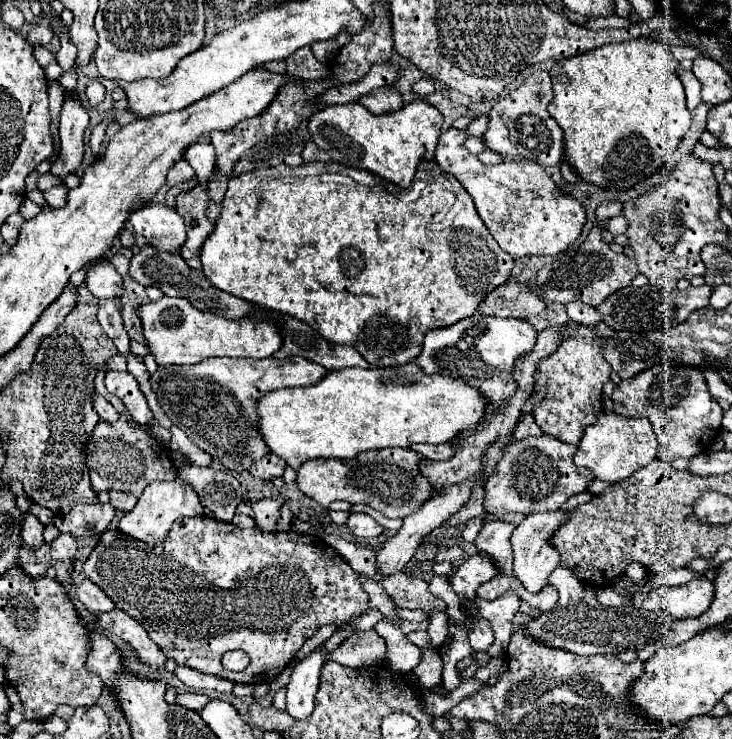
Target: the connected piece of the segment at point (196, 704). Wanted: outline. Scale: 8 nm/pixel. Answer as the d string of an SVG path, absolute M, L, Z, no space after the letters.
M180 692L180 694L176 696L176 702L178 702L180 706L190 708L190 710L196 710L196 712L200 712L202 706L204 706L208 700L210 700L210 698L208 698L206 694L200 694L200 692Z

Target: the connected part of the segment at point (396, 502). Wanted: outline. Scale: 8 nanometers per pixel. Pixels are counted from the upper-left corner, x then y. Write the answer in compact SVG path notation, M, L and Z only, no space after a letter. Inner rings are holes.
M382 448L362 452L354 460L312 460L300 466L296 484L298 488L320 506L330 506L334 500L346 500L352 504L366 504L386 518L406 518L416 512L432 494L430 484L418 470L422 456L410 448ZM322 474L332 474L324 476Z

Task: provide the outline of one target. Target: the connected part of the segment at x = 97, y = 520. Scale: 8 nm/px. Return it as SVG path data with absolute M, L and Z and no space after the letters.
M76 504L67 514L57 515L53 522L61 533L95 536L108 528L114 516L115 509L108 504Z

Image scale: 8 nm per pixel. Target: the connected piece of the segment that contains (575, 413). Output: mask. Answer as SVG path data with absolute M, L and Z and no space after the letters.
M600 322L596 330L598 332L592 332L590 328L582 326L578 332L574 332L574 336L566 338L556 348L556 352L540 360L534 376L534 396L538 398L538 404L534 406L532 416L536 424L544 430L544 434L564 440L568 444L578 444L584 434L584 428L592 424L598 416L602 416L602 386L608 380L612 368L602 358L600 342L596 340L608 336L612 328Z

